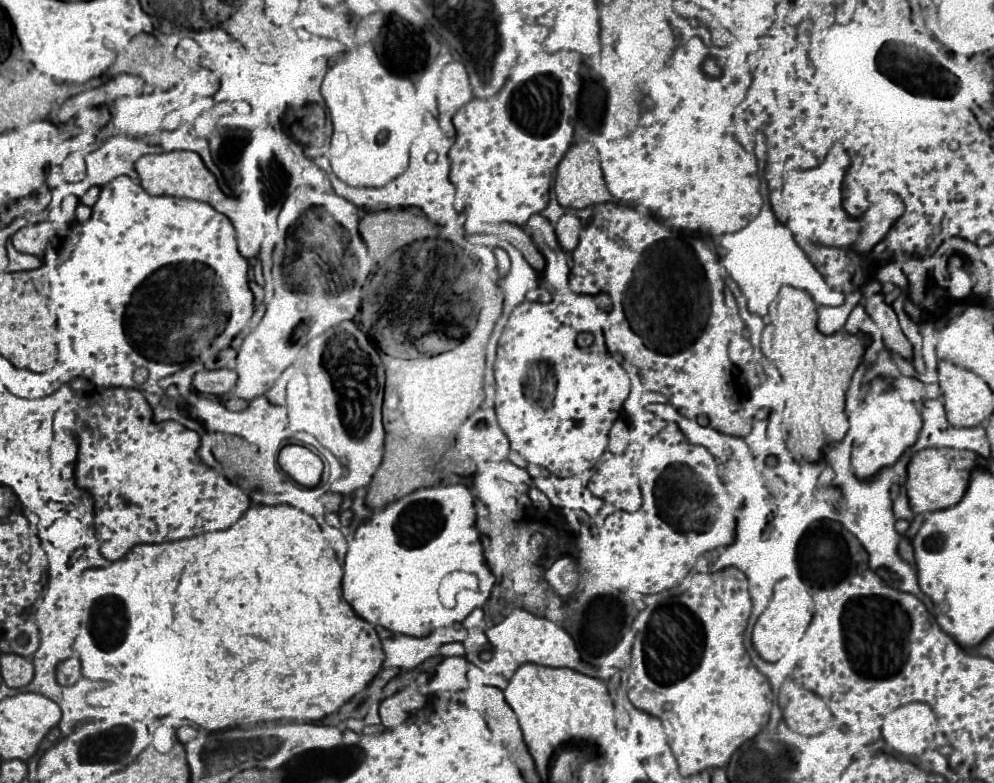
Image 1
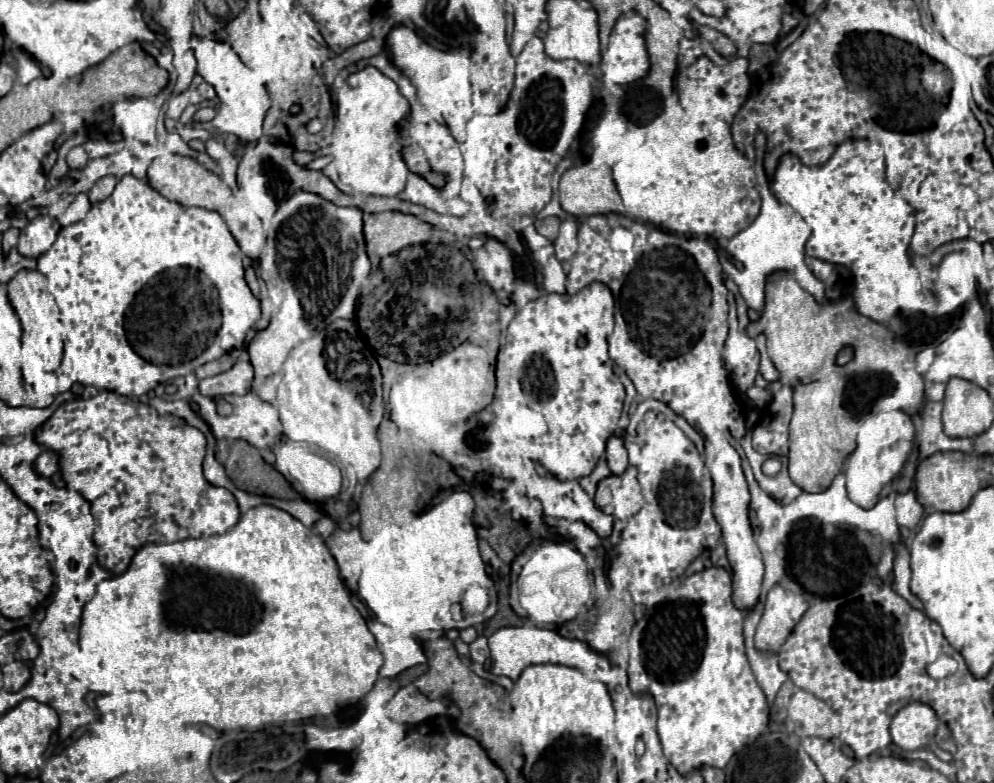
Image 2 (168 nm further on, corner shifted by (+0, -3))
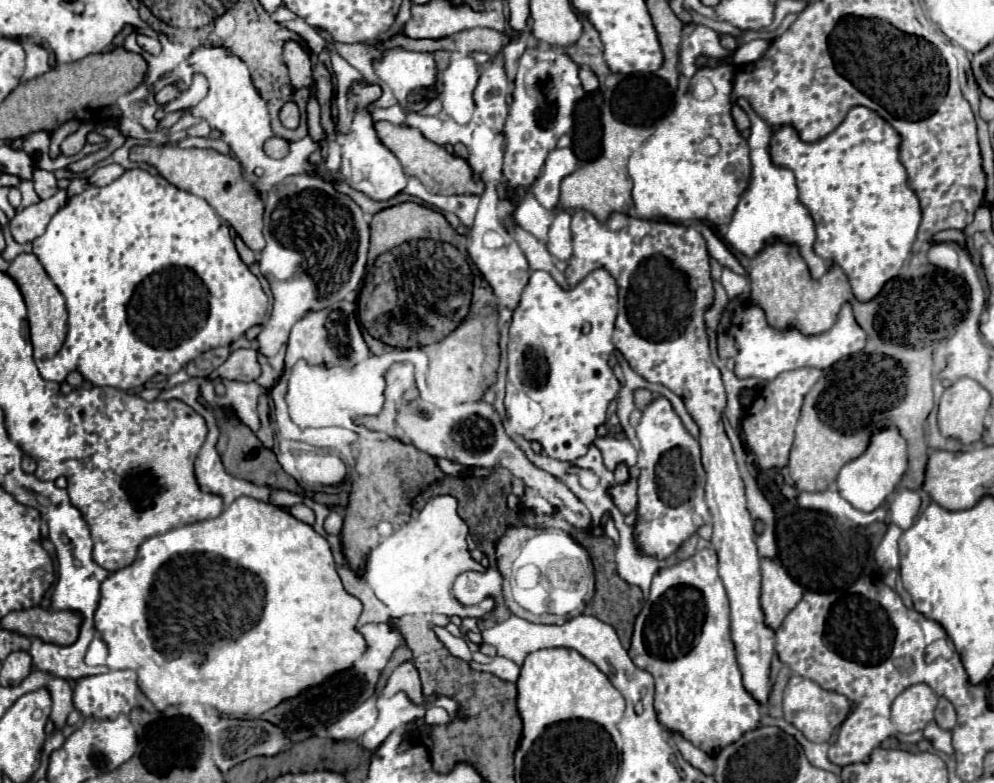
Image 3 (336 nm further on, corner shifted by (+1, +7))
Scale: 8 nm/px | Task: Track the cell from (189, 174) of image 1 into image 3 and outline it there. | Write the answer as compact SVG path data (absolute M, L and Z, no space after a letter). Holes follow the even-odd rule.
M135 146L131 150L131 160L147 162L157 168L157 172L177 186L179 190L191 192L195 196L205 198L215 212L229 222L229 226L241 236L241 240L255 252L263 250L263 202L257 196L257 190L251 182L243 178L241 164L225 154L215 150L199 150L199 148L179 148L179 146Z

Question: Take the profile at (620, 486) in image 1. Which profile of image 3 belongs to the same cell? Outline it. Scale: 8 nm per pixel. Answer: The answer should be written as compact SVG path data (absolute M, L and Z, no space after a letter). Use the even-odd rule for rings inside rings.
M629 468L629 480L623 484L613 484L607 492L611 492L611 498L615 506L621 510L621 514L629 514L637 506L637 478L639 468Z

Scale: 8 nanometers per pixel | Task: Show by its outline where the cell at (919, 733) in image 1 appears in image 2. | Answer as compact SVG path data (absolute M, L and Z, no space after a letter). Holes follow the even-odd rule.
M910 702L892 720L892 740L902 750L918 750L932 742L938 722L936 712L928 704Z

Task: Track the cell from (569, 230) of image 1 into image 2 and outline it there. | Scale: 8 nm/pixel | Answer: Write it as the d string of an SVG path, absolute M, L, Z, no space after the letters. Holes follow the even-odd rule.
M570 218L564 220L560 226L560 232L558 232L558 238L554 240L554 250L556 250L554 254L560 262L566 262L576 254L576 250L578 250L576 234L578 234L578 224Z

